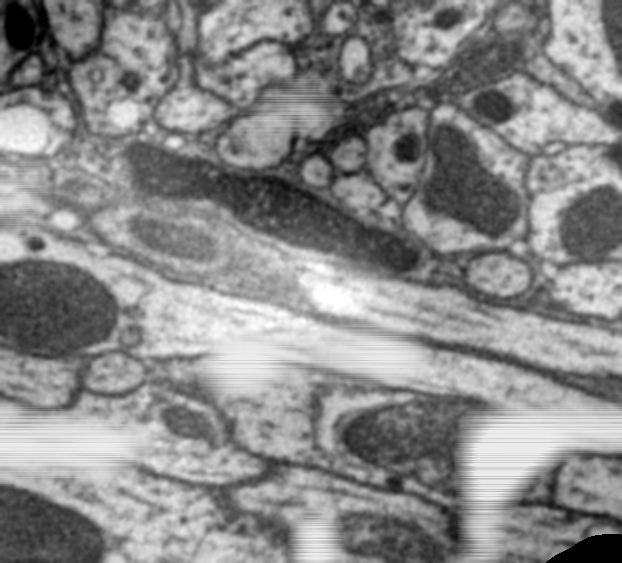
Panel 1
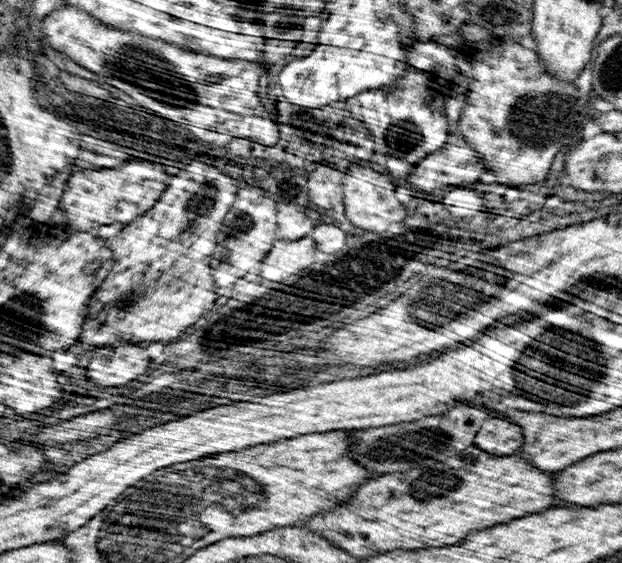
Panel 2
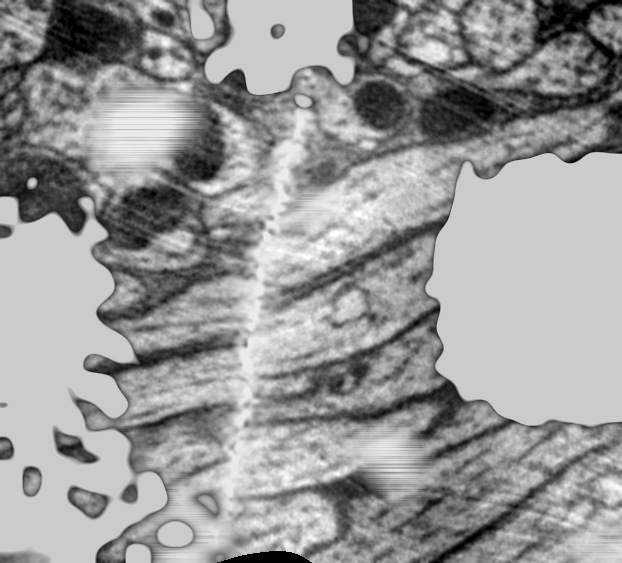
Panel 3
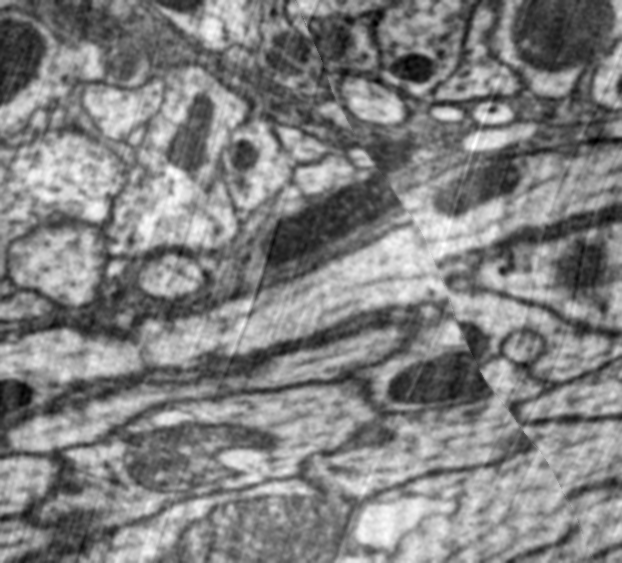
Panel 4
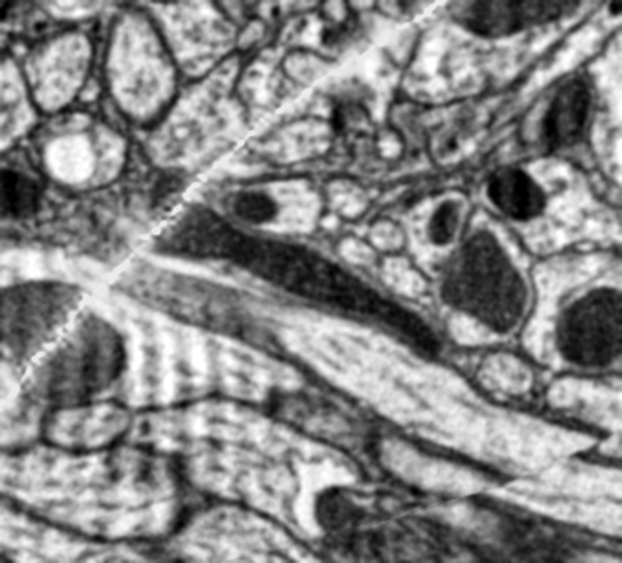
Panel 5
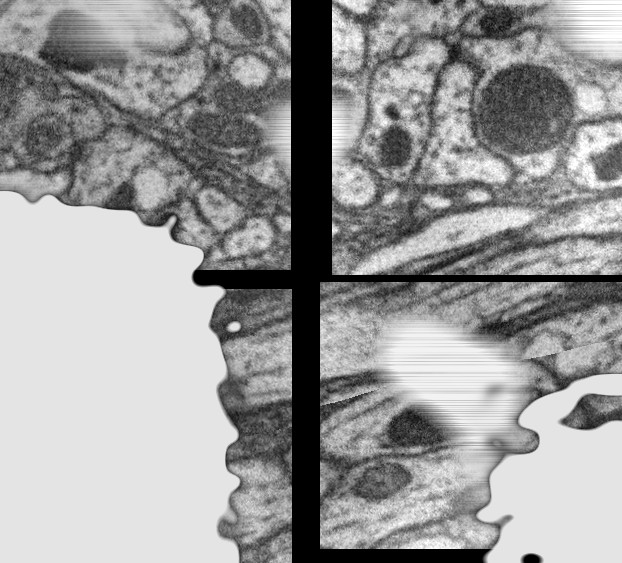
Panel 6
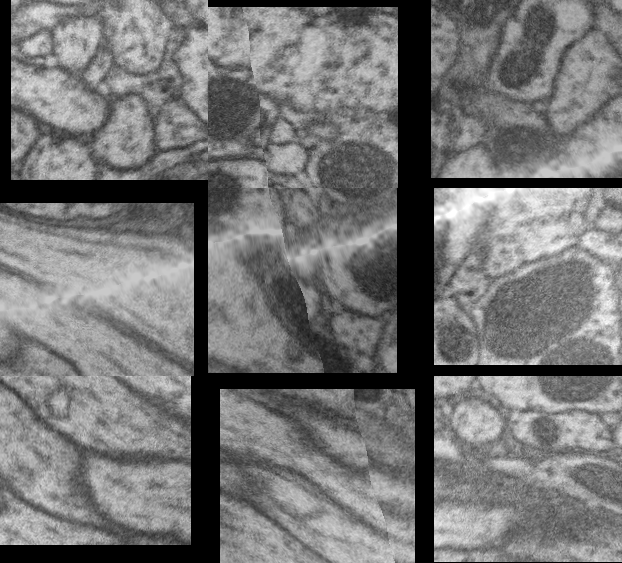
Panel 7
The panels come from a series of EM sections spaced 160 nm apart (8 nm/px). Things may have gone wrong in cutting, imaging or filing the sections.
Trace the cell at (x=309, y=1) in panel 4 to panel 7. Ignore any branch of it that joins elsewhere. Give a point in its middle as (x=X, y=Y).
(x=213, y=107)

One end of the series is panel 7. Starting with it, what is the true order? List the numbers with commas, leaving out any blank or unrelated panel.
7, 3, 5, 1, 2, 4, 6

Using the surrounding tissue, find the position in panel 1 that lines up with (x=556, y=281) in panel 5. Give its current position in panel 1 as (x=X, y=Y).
(x=545, y=184)

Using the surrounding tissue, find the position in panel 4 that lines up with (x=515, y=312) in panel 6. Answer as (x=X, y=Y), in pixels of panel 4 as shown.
(x=546, y=235)

